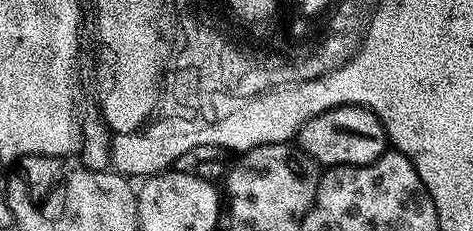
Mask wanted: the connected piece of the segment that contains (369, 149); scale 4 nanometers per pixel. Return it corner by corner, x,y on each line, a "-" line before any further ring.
344,105
328,109
323,115
313,117
295,138
296,144
308,157
312,157
321,167
332,167
334,165
366,165
375,159
379,159
387,151
387,138
383,123
369,109
358,105

